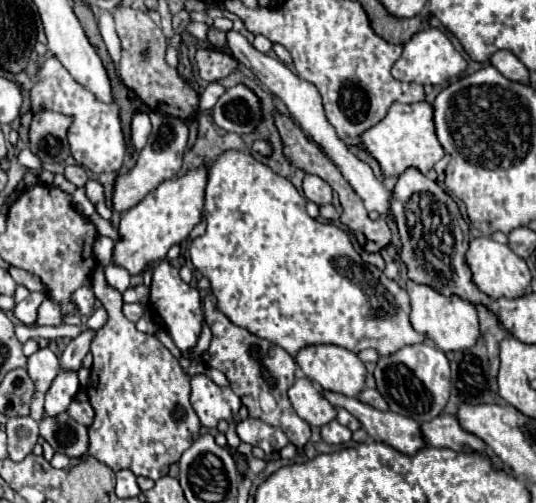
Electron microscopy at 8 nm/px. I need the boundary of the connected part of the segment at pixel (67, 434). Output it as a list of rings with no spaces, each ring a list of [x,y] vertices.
[[[67,413],[55,417],[45,415],[39,423],[39,435],[57,451],[67,457],[81,457],[87,453],[87,427],[73,421]]]

